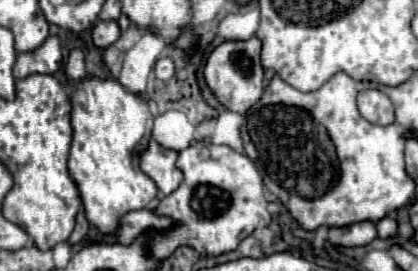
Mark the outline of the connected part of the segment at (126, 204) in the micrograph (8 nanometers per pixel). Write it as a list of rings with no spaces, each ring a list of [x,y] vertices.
[[[80,50],[70,52],[66,74],[78,82],[78,90],[72,94],[74,138],[68,158],[70,176],[80,190],[88,222],[94,224],[100,234],[116,234],[124,214],[146,208],[158,196],[154,180],[140,170],[136,160],[138,146],[140,152],[148,146],[154,116],[144,96],[126,92],[116,80],[88,78]]]

